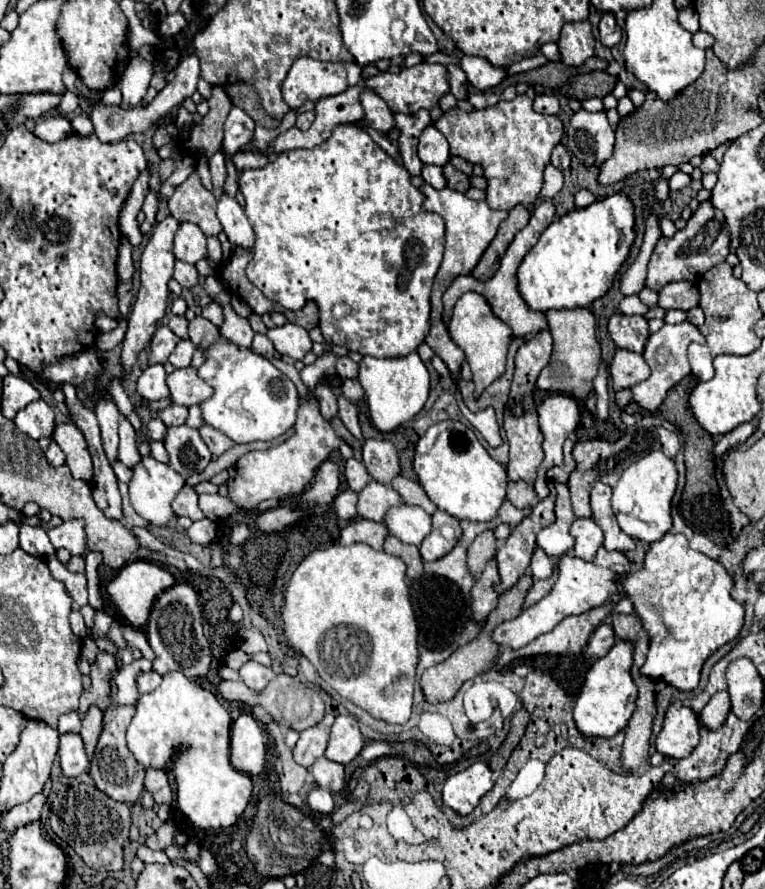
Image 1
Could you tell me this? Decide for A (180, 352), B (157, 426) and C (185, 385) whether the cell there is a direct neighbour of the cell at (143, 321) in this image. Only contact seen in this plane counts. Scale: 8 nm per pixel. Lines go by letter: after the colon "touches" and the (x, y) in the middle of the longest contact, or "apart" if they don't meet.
A: apart
B: apart
C: apart

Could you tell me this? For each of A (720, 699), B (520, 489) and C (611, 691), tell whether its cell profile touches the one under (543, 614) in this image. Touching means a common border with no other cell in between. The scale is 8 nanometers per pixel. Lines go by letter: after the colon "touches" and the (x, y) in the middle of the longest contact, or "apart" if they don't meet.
A: apart
B: apart
C: apart

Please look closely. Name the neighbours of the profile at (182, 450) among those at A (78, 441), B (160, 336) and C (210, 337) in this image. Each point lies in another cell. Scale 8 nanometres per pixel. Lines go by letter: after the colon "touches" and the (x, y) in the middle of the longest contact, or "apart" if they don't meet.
A: apart
B: apart
C: apart

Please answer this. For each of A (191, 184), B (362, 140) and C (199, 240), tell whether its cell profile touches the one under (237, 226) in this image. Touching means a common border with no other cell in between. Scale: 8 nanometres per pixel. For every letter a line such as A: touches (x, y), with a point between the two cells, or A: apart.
A: touches (217, 216)
B: touches (251, 228)
C: apart

